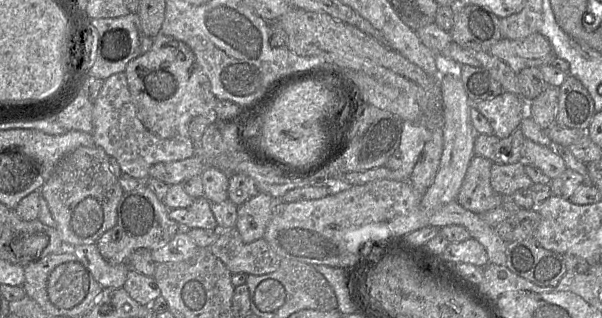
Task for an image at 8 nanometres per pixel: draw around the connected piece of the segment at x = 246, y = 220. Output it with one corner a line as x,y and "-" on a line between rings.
259,192
238,206
235,228
244,242
250,243
264,237
276,203
277,200
270,194

